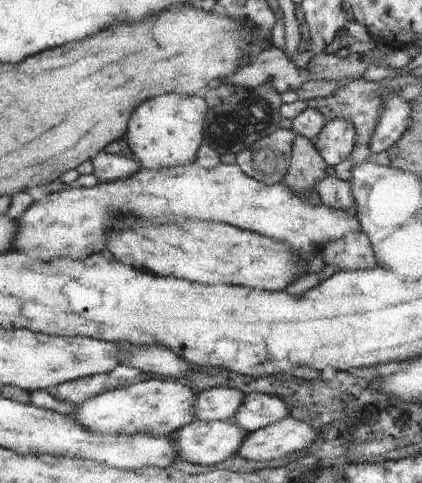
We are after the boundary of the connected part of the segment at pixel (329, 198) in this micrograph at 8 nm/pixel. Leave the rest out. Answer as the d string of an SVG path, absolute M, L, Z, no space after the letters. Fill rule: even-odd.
M326 176L316 187L321 204L335 210L354 210L355 199L351 192L350 181L336 176Z

